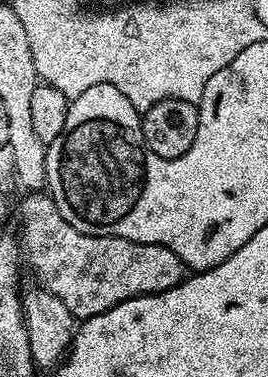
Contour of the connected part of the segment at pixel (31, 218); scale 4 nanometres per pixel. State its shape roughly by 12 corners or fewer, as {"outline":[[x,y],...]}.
{"outline":[[46,193],[23,254],[77,320],[183,281],[169,248],[77,232]]}

